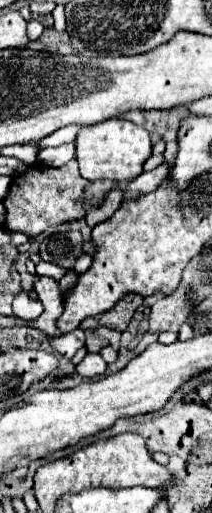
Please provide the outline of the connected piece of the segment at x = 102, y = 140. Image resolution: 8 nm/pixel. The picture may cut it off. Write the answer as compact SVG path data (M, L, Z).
M109 119L93 127L83 127L77 135L75 145L81 175L89 181L97 179L111 179L115 183L131 181L139 173L143 173L143 163L151 157L151 139L147 129L125 119Z

